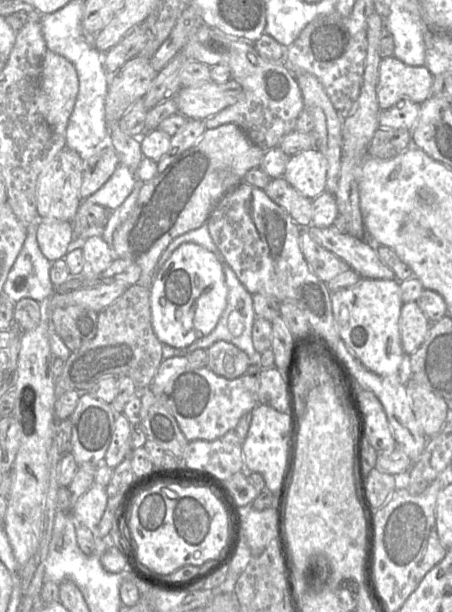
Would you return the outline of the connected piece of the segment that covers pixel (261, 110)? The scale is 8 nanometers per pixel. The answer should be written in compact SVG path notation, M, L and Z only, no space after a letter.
M206 24L192 33L182 50L189 60L209 67L218 64L228 66L232 79L242 88L236 103L204 120L206 129L233 123L264 151L277 147L284 136L294 131L296 120L304 109L304 101L296 75L284 62L267 60L260 56L254 43L230 37Z

